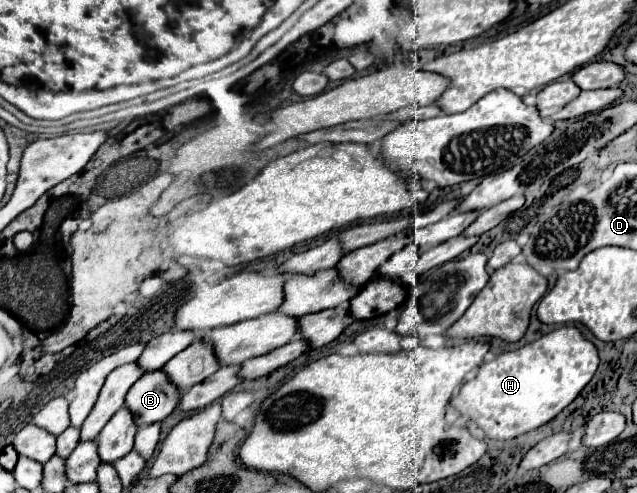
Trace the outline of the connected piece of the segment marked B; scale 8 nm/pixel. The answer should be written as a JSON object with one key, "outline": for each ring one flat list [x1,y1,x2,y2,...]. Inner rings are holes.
{"outline":[[161,370,143,374,125,396,125,406,137,426,161,422,179,404,179,390]]}

